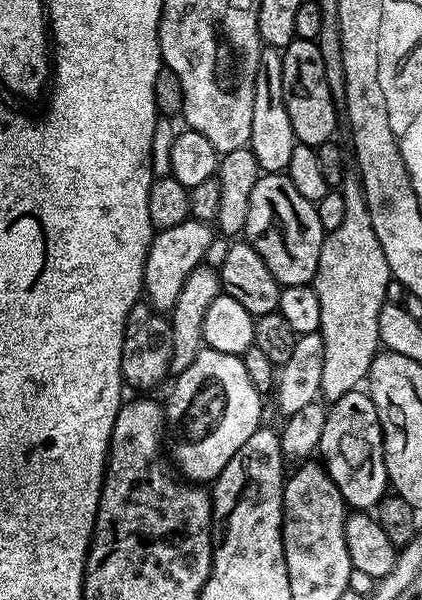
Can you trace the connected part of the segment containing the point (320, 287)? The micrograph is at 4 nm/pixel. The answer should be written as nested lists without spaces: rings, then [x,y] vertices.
[[[344,173],[341,193],[345,200],[345,217],[335,230],[324,237],[319,267],[313,283],[317,300],[321,300],[319,334],[325,344],[325,360],[321,364],[319,392],[322,401],[327,404],[341,400],[341,396],[345,396],[350,390],[360,389],[364,385],[369,364],[373,364],[375,355],[381,349],[377,322],[385,303],[386,285],[392,280],[391,269],[381,248],[381,240],[377,240],[377,232],[373,232],[373,220],[369,216],[369,199],[363,194],[363,183],[358,173]]]

